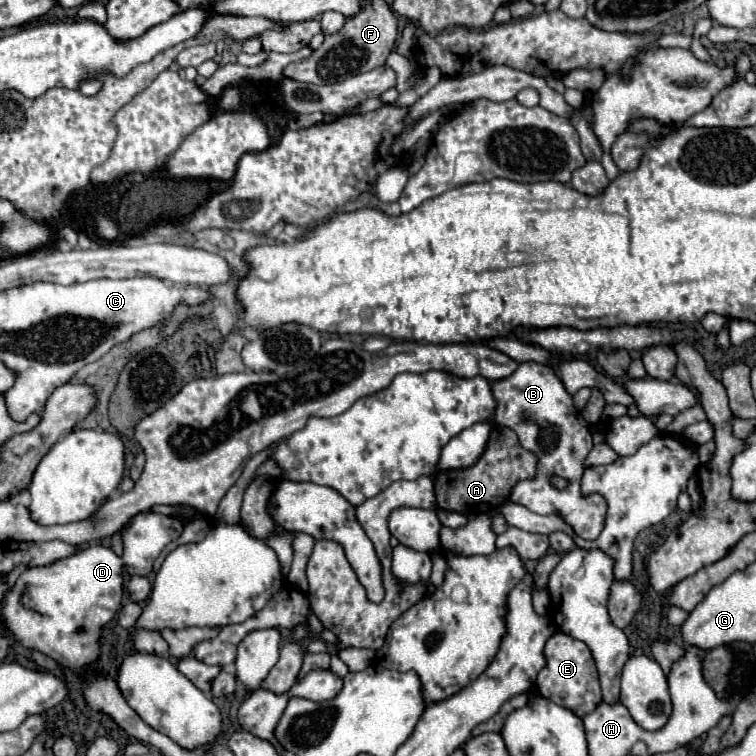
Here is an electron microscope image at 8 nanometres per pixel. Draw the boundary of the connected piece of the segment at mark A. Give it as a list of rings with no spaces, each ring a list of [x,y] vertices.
[[[495,425],[485,453],[473,467],[437,473],[437,477],[435,477],[437,505],[439,505],[439,509],[457,511],[463,515],[479,515],[483,511],[491,511],[509,499],[511,489],[519,481],[535,477],[537,463],[539,463],[537,455],[523,449],[517,435],[511,429]]]

